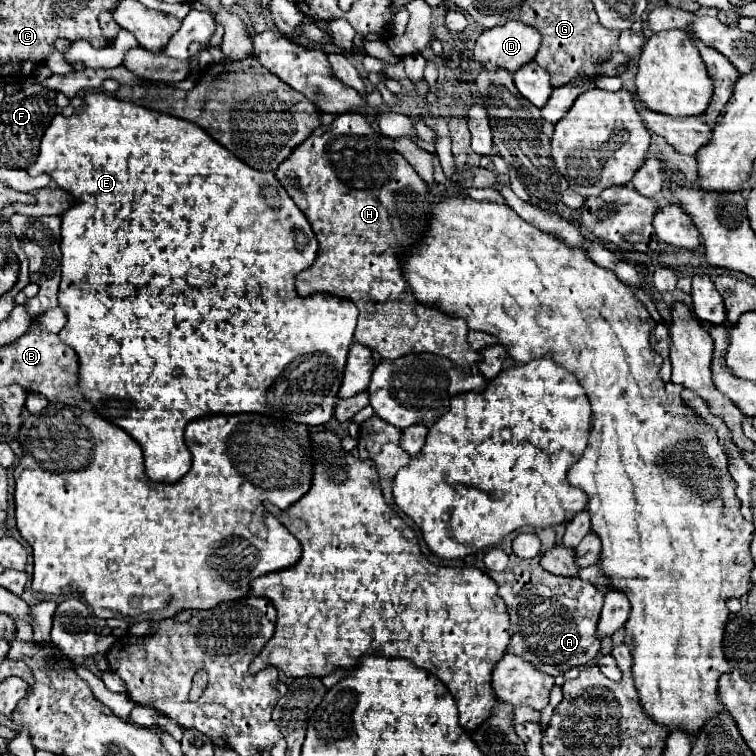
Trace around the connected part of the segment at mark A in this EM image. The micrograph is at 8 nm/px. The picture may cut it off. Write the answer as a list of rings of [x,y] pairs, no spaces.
[[[518,532],[506,536],[500,542],[510,556],[508,568],[504,572],[488,570],[488,576],[498,584],[498,596],[504,600],[510,614],[510,644],[508,654],[516,654],[528,660],[540,672],[550,676],[560,676],[572,666],[584,666],[594,656],[598,656],[600,640],[596,640],[596,624],[604,604],[604,594],[590,582],[580,578],[554,576],[540,566],[540,556],[532,560],[518,558],[512,552],[512,540]]]

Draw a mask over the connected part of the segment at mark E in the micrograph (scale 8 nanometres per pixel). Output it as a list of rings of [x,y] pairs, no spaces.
[[[90,92],[82,98],[82,106],[80,108],[74,108],[72,116],[62,116],[62,114],[56,114],[50,122],[50,126],[46,128],[42,140],[40,140],[40,152],[38,152],[38,158],[36,162],[28,168],[28,174],[30,176],[38,176],[38,174],[48,174],[52,176],[52,180],[66,192],[70,192],[76,202],[74,202],[74,208],[66,210],[61,215],[61,240],[60,249],[62,253],[61,260],[61,282],[60,282],[60,294],[58,294],[58,302],[60,306],[66,310],[68,314],[68,322],[66,326],[60,330],[60,338],[64,344],[72,346],[78,354],[78,360],[80,360],[80,388],[86,396],[86,400],[96,408],[96,412],[120,426],[122,430],[126,430],[140,446],[142,446],[142,452],[144,452],[144,464],[146,464],[146,474],[152,482],[162,482],[162,484],[174,484],[178,482],[184,474],[188,474],[190,466],[192,466],[192,454],[188,452],[186,444],[184,444],[184,428],[188,422],[196,420],[196,418],[204,418],[204,416],[212,416],[212,414],[242,414],[242,412],[262,412],[262,414],[268,414],[268,416],[278,416],[278,418],[288,418],[292,422],[302,422],[302,424],[308,424],[308,426],[320,426],[320,424],[326,424],[332,416],[334,416],[334,406],[336,406],[336,400],[338,400],[338,388],[340,388],[340,382],[342,382],[342,376],[344,376],[344,366],[346,366],[346,356],[348,356],[348,348],[352,344],[352,336],[354,336],[354,328],[356,328],[356,320],[358,320],[358,308],[354,302],[350,300],[344,300],[344,298],[336,298],[336,296],[330,296],[330,294],[314,294],[310,298],[302,298],[296,294],[296,288],[294,288],[294,276],[302,270],[306,270],[314,260],[316,260],[316,254],[318,254],[318,242],[316,242],[316,236],[310,228],[310,222],[306,220],[306,216],[302,214],[302,210],[294,204],[294,200],[288,196],[288,192],[282,188],[282,184],[278,182],[278,178],[272,174],[272,172],[260,172],[260,170],[254,170],[250,168],[248,164],[244,164],[242,160],[238,160],[234,154],[230,154],[224,146],[218,146],[218,142],[214,142],[202,128],[198,128],[196,124],[188,124],[188,120],[180,120],[180,118],[174,118],[170,114],[162,114],[162,112],[156,112],[156,110],[148,110],[148,108],[142,108],[142,106],[136,106],[132,102],[122,102],[110,94],[102,94],[102,92]]]

